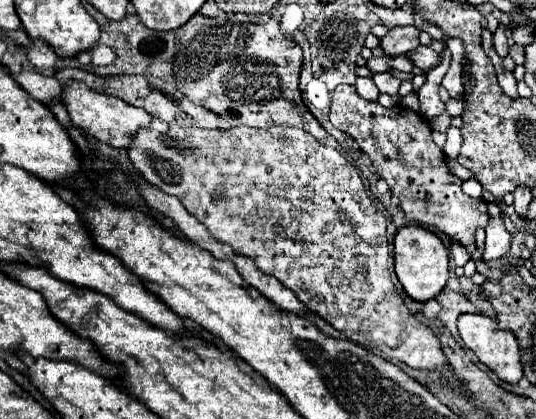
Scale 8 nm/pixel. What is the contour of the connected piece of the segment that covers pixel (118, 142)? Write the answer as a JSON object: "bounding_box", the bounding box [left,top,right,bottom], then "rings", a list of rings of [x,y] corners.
{"bounding_box":[61,80,151,148],"rings":[[[77,80],[63,84],[61,102],[65,104],[69,118],[77,128],[81,128],[85,134],[89,134],[113,148],[127,148],[131,144],[131,140],[135,138],[137,128],[149,126],[149,122],[151,122],[151,114],[145,112],[143,108],[135,108],[115,96],[95,92],[85,82],[77,82]]]}

